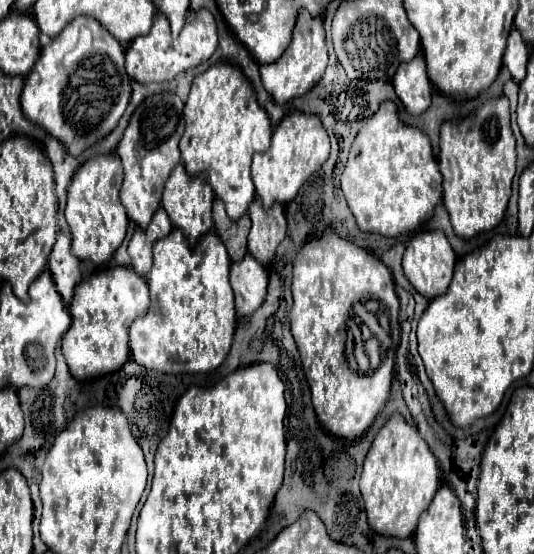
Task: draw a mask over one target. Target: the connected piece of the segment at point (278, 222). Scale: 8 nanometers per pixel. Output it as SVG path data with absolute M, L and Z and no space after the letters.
M256 198L250 204L252 228L248 234L248 252L262 264L268 266L276 254L278 244L286 236L286 214L282 204L274 204L270 210L264 210Z

